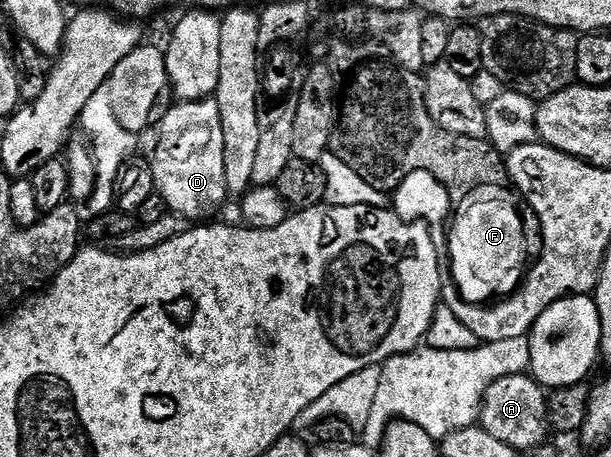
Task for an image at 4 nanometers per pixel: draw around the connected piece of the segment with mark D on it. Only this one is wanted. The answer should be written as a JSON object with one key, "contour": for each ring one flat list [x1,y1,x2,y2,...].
{"contour":[[211,97,199,102,179,101,175,105,159,127,155,157,150,160,155,190,167,202,168,212,184,215,186,219,192,221,207,221,212,218,210,215,229,199,225,185,225,133,221,133,221,113,214,98]]}

